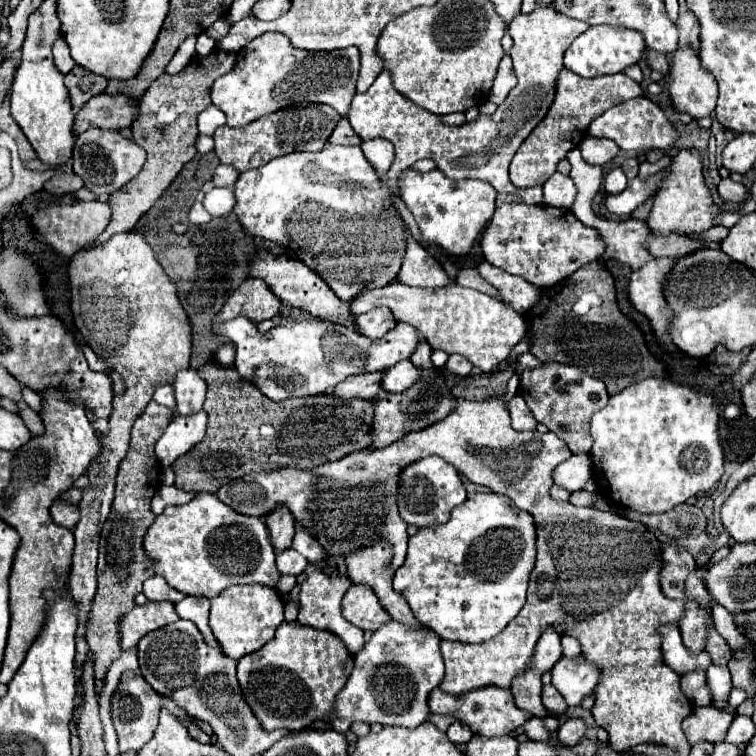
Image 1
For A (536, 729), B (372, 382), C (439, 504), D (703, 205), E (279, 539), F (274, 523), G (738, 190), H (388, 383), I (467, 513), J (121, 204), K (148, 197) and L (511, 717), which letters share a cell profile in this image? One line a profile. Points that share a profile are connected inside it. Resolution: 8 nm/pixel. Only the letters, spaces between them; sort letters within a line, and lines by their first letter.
A
B
C
D
E F
G
H
I
J K
L

